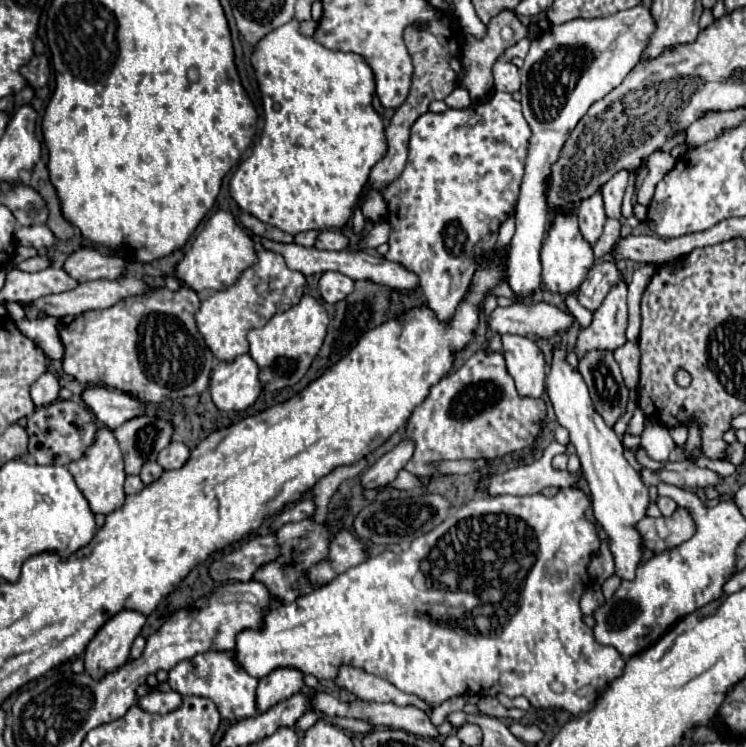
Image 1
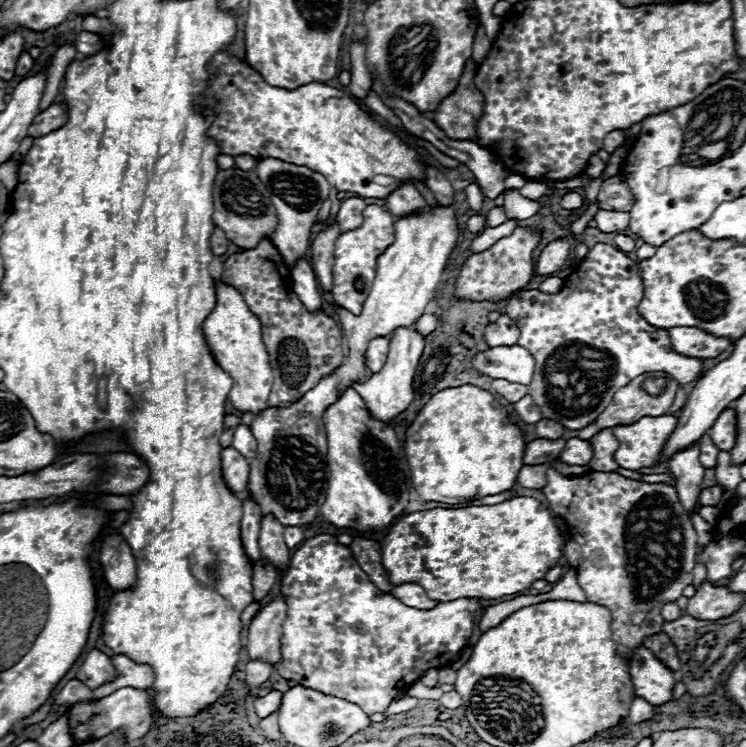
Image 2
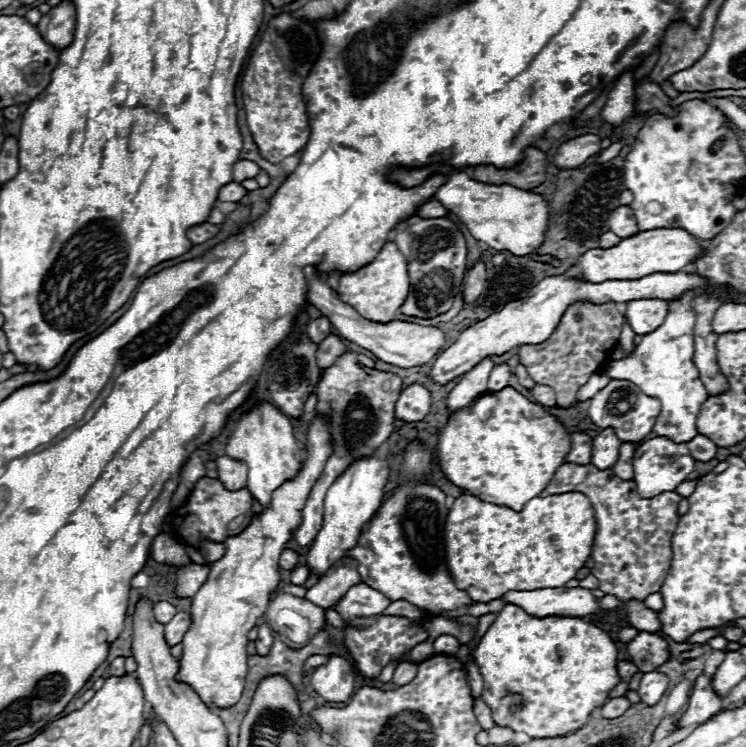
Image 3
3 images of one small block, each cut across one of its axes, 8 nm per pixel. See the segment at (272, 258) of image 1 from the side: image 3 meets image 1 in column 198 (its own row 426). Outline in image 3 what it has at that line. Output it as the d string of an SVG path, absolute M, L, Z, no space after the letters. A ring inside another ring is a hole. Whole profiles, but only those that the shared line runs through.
M314 416L306 432L304 450L306 460L298 474L272 492L270 506L256 514L238 536L224 540L226 554L210 566L206 582L192 596L192 624L182 640L184 652L180 656L178 680L190 684L198 696L202 696L206 706L228 708L240 700L248 670L248 632L258 624L258 618L264 616L270 604L270 594L278 590L280 554L292 538L292 532L300 526L306 498L314 482L320 478L326 460L334 452L330 422L326 418Z

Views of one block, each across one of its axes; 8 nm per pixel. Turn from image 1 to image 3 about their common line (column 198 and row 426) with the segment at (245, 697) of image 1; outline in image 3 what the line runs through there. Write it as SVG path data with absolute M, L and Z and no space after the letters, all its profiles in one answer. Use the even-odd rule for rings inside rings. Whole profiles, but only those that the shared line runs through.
M684 296L678 302L668 302L670 312L662 324L654 332L642 336L642 342L630 356L620 360L612 360L606 368L610 380L630 380L644 394L656 398L662 406L658 420L654 424L654 436L666 436L674 444L690 442L698 436L696 416L700 406L708 400L708 392L700 380L700 372L692 362L694 356L694 312L690 308L694 296Z

